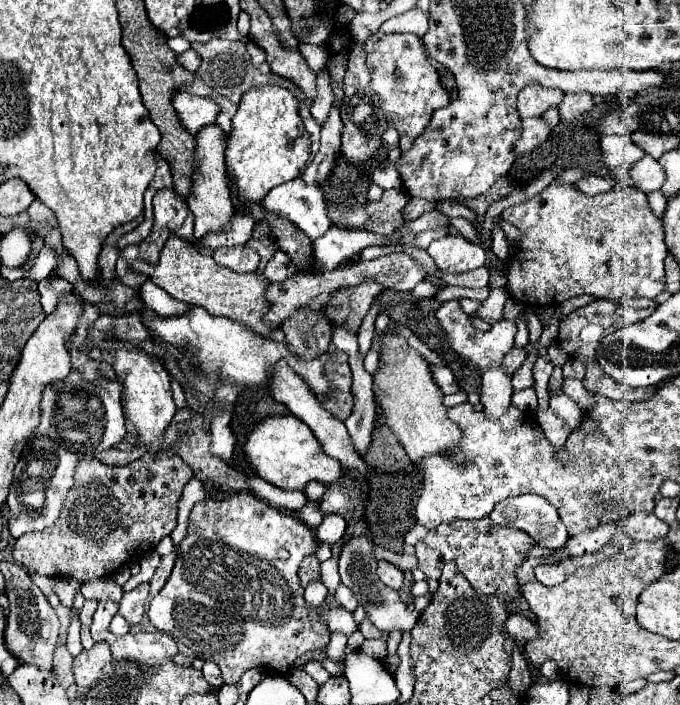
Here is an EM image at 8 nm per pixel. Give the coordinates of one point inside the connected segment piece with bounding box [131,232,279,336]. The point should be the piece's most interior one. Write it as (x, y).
(182, 271)

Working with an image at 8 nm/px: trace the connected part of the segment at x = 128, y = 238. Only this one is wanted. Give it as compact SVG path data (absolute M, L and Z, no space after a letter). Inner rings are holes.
M147 188L147 192L145 192L145 216L143 216L143 222L135 230L131 230L129 234L119 238L119 242L117 242L119 250L123 250L129 244L141 244L149 236L149 232L153 228L153 206L151 206L151 200L153 200L155 194L157 194L155 188Z

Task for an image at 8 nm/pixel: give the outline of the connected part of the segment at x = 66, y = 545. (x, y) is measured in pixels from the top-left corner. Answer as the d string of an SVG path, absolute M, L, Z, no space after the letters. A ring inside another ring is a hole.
M161 452L157 460L135 460L127 466L107 466L93 456L81 456L75 468L75 486L69 490L69 498L63 504L63 510L57 522L41 532L23 534L13 546L13 560L27 568L49 578L75 578L81 584L97 578L109 578L117 574L127 560L133 560L147 550L155 548L161 538L169 536L177 526L177 500L183 486L193 478L193 470L173 452Z

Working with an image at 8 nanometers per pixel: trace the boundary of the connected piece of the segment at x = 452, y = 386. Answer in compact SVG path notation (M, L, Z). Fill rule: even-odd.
M431 366L431 370L433 370L437 384L443 388L443 394L457 394L459 392L459 384L455 382L455 378L447 366Z

